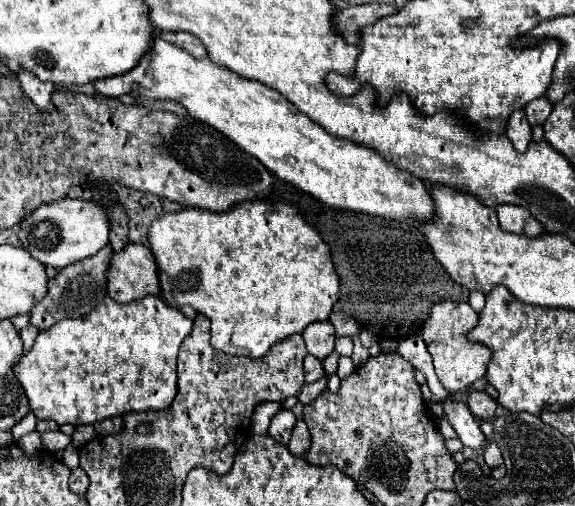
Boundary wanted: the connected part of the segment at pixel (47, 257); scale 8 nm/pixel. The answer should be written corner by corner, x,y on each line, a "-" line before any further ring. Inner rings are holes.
71,197
39,205
35,211
21,219
19,227
21,229
17,237
23,249
27,249
43,265
53,265
55,269
63,269
73,261
93,257
109,241
109,221
105,209
93,201

